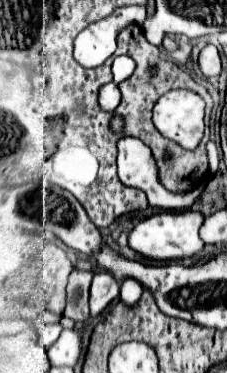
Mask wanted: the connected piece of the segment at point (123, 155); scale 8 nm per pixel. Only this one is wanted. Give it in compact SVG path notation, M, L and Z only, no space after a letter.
M121 137L117 141L117 175L119 175L119 181L123 181L127 187L135 187L135 189L141 189L145 195L147 195L147 201L151 207L157 207L157 209L165 209L165 211L183 211L183 209L189 209L193 205L193 201L199 197L201 193L201 187L195 187L195 189L187 189L187 191L181 193L171 193L167 191L159 179L157 179L157 165L155 165L155 159L149 151L147 145L143 145L137 137Z

